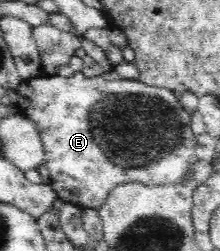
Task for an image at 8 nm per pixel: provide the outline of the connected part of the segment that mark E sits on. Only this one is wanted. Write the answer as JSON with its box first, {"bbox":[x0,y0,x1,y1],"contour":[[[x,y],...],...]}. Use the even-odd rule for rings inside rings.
{"bbox":[16,70,198,210],"contour":[[[113,70],[112,72],[103,73],[91,78],[86,77],[82,72],[76,72],[75,75],[71,75],[71,77],[63,77],[57,73],[47,77],[38,75],[33,79],[22,81],[17,86],[16,92],[17,95],[19,95],[19,99],[16,103],[19,113],[27,116],[31,122],[35,124],[35,128],[39,129],[39,136],[41,136],[45,149],[45,166],[47,166],[49,170],[49,183],[51,183],[52,189],[62,201],[74,204],[81,209],[90,208],[99,210],[106,203],[111,191],[122,183],[138,181],[139,183],[153,186],[180,182],[193,171],[193,165],[198,161],[195,153],[197,145],[196,136],[191,129],[191,115],[184,110],[178,95],[169,89],[153,87],[139,80],[131,81],[125,79]]]}

